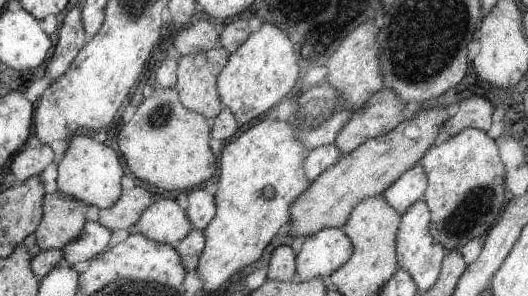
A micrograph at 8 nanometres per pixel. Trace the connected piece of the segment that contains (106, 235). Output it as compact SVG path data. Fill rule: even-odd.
M98 220L87 222L84 234L70 245L64 246L65 263L76 265L86 261L91 261L99 254L106 253L110 244L110 230L102 226Z

